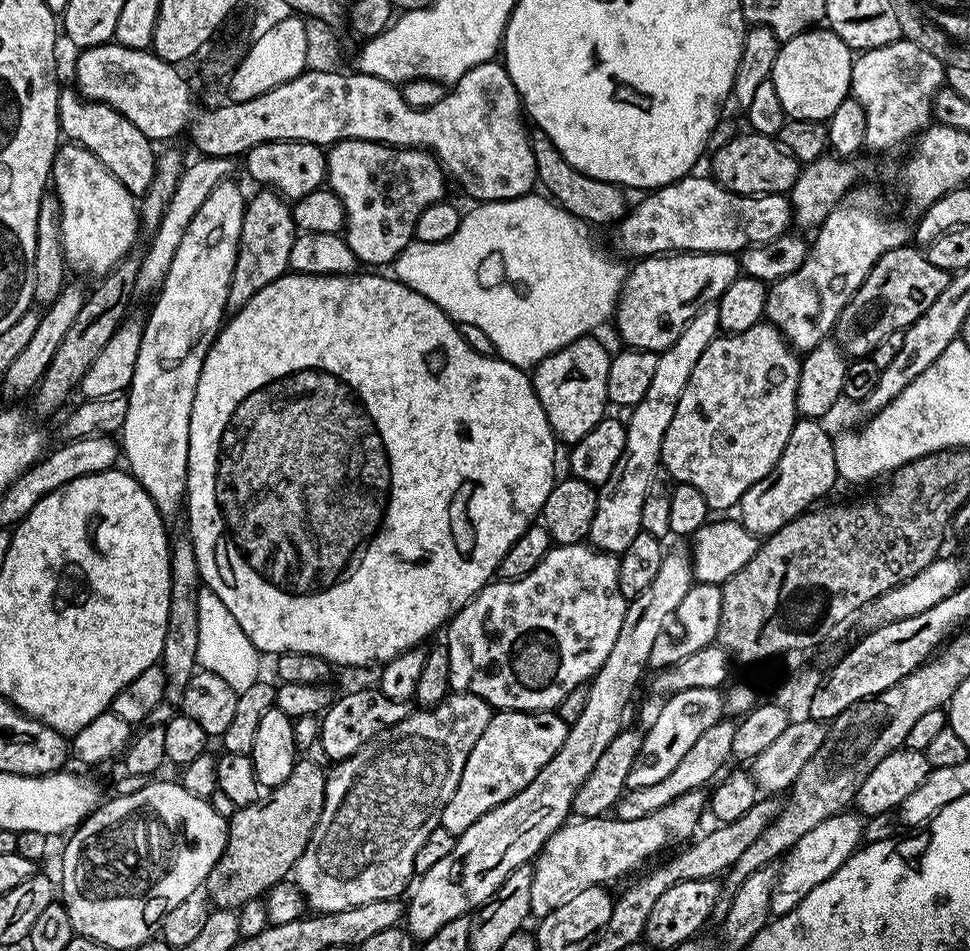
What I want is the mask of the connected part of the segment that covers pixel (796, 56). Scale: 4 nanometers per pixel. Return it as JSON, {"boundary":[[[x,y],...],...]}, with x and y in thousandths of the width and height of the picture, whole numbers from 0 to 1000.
{"boundary":[[[849,27],[835,29],[819,40],[807,43],[794,83],[798,95],[802,95],[802,104],[806,106],[809,123],[819,126],[848,126],[853,128],[860,120],[860,116],[864,116],[864,111],[868,111],[868,107],[875,104],[878,95],[879,62],[879,52],[874,50],[872,44],[868,44],[868,40],[864,40],[864,36],[860,36]]]}

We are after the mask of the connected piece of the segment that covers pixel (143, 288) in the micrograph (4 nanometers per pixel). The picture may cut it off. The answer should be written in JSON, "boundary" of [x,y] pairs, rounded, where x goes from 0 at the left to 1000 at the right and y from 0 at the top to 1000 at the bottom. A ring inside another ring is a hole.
{"boundary":[[[219,164],[205,165],[204,169],[198,169],[191,176],[190,181],[185,187],[184,197],[179,202],[179,207],[175,210],[172,221],[169,222],[167,233],[156,247],[157,252],[151,267],[145,270],[142,284],[141,295],[139,297],[140,311],[154,309],[158,310],[163,307],[169,299],[170,290],[174,286],[175,277],[179,271],[179,266],[184,263],[184,258],[188,254],[188,248],[192,244],[192,238],[196,236],[196,230],[204,223],[208,213],[212,210],[218,200],[225,191],[238,186],[244,169],[240,165]]]}

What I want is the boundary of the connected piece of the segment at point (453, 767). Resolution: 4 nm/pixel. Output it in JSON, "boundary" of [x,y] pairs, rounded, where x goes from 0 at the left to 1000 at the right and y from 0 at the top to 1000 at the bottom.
{"boundary":[[[484,728],[463,730],[448,744],[426,748],[418,757],[410,759],[405,766],[398,767],[393,774],[388,774],[380,782],[370,787],[361,798],[349,800],[343,807],[346,809],[337,813],[332,860],[328,864],[328,869],[324,873],[324,877],[311,898],[311,902],[307,902],[303,914],[305,931],[313,941],[316,954],[323,960],[352,959],[353,957],[361,957],[365,953],[377,953],[377,948],[406,946],[418,941],[419,935],[427,921],[427,898],[431,898],[435,885],[439,885],[439,881],[443,881],[443,873],[454,870],[456,852],[460,852],[460,843],[464,843],[464,838],[468,835],[468,831],[472,831],[472,822],[476,818],[480,797],[485,797],[485,789],[489,789],[489,780],[493,780],[493,776],[497,776],[497,768],[501,768],[501,763],[508,751],[507,743],[500,736],[493,734],[489,730]]]}

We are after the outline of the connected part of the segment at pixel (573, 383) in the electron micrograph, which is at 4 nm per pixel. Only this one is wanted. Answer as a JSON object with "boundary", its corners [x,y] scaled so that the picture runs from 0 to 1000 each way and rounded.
{"boundary":[[[609,352],[597,353],[592,360],[588,360],[579,368],[559,376],[559,381],[553,384],[547,392],[548,405],[555,414],[555,423],[559,423],[559,431],[563,431],[563,440],[569,449],[569,455],[573,457],[574,464],[584,465],[582,468],[595,467],[600,460],[608,456],[612,448],[619,442],[624,441],[623,429],[628,428],[627,415],[625,414],[625,393],[627,392],[627,381],[629,370],[626,370],[616,359],[610,358]]]}

